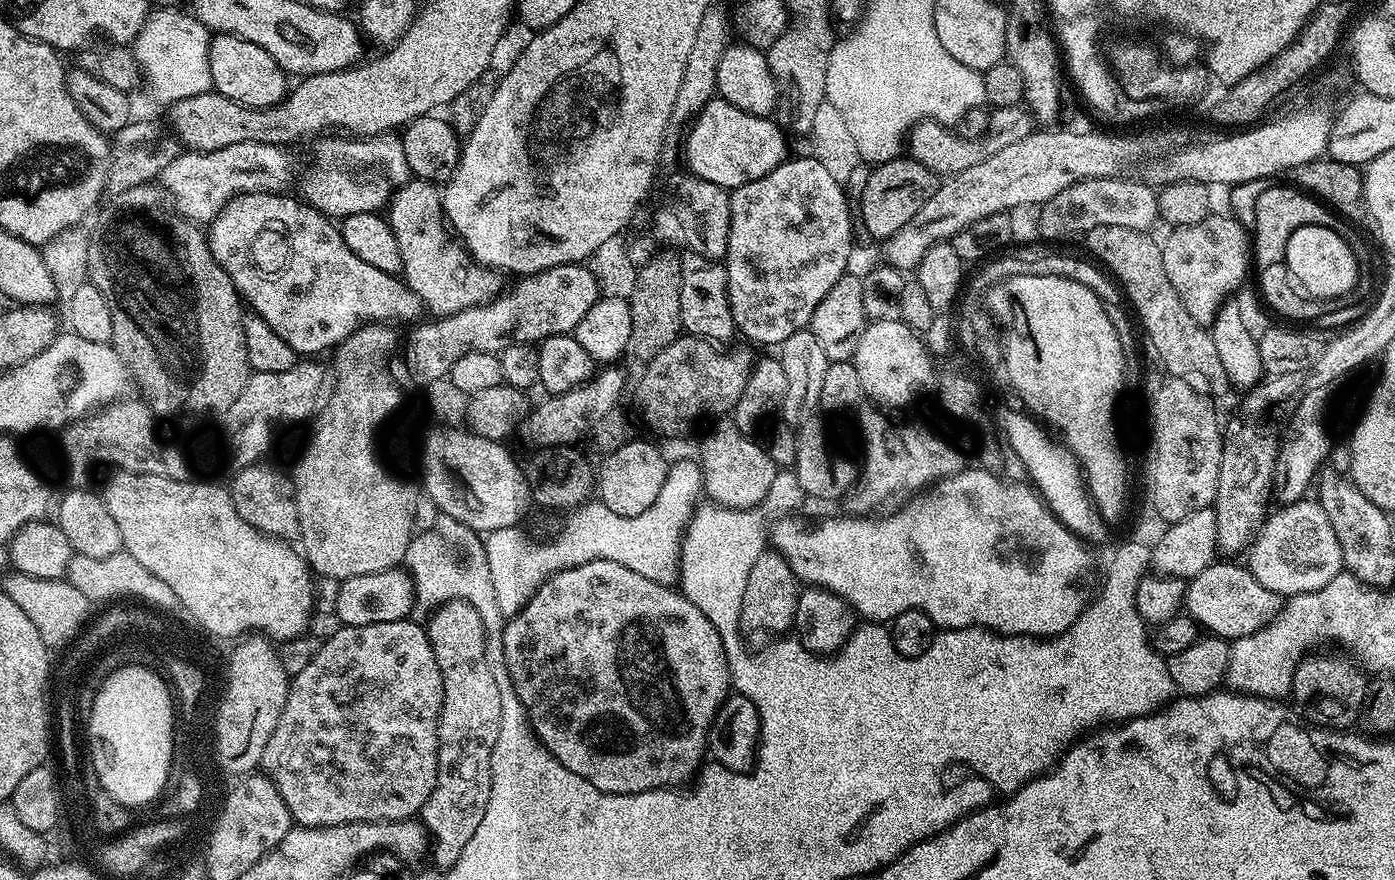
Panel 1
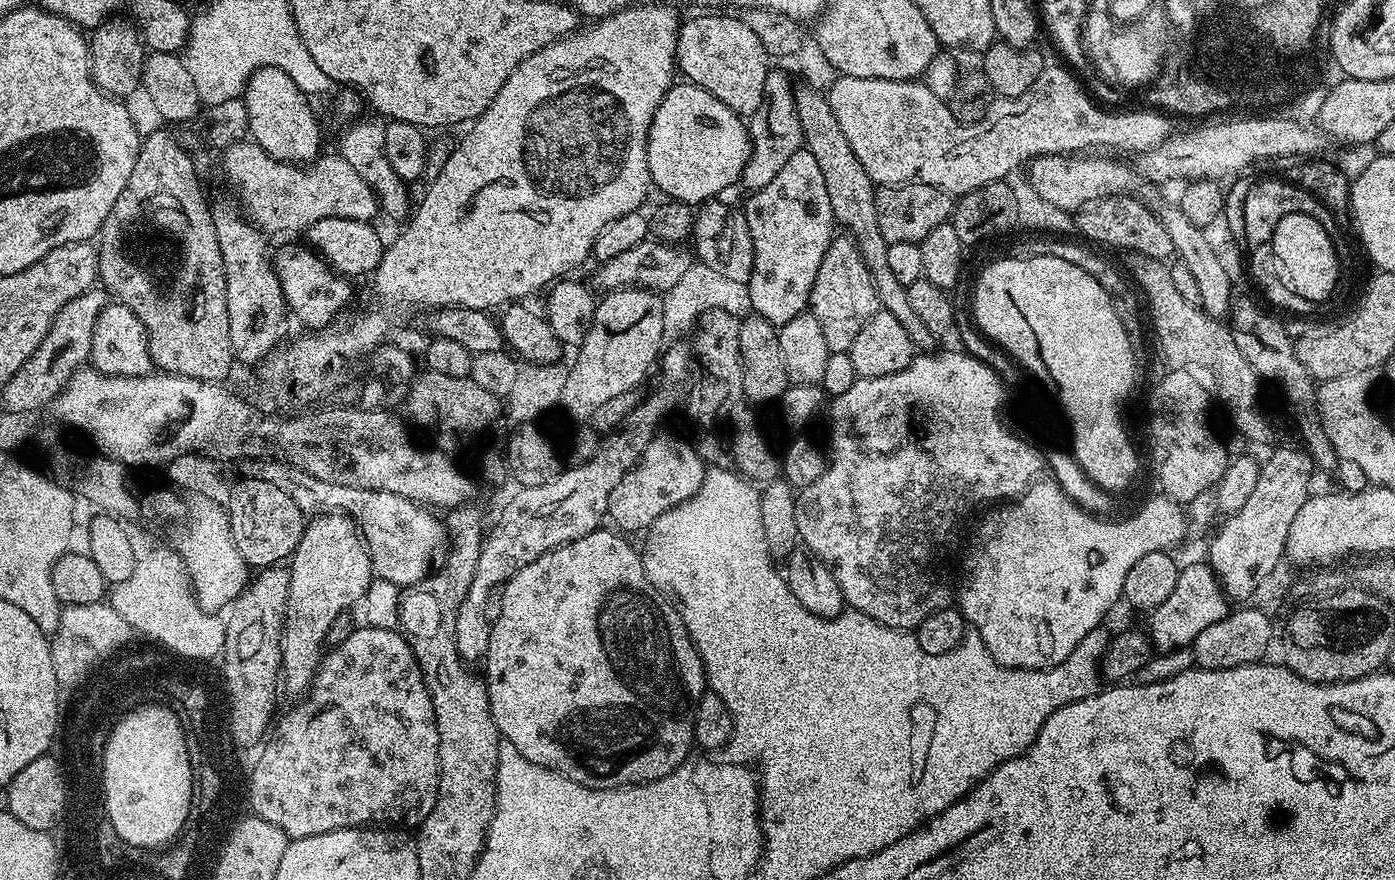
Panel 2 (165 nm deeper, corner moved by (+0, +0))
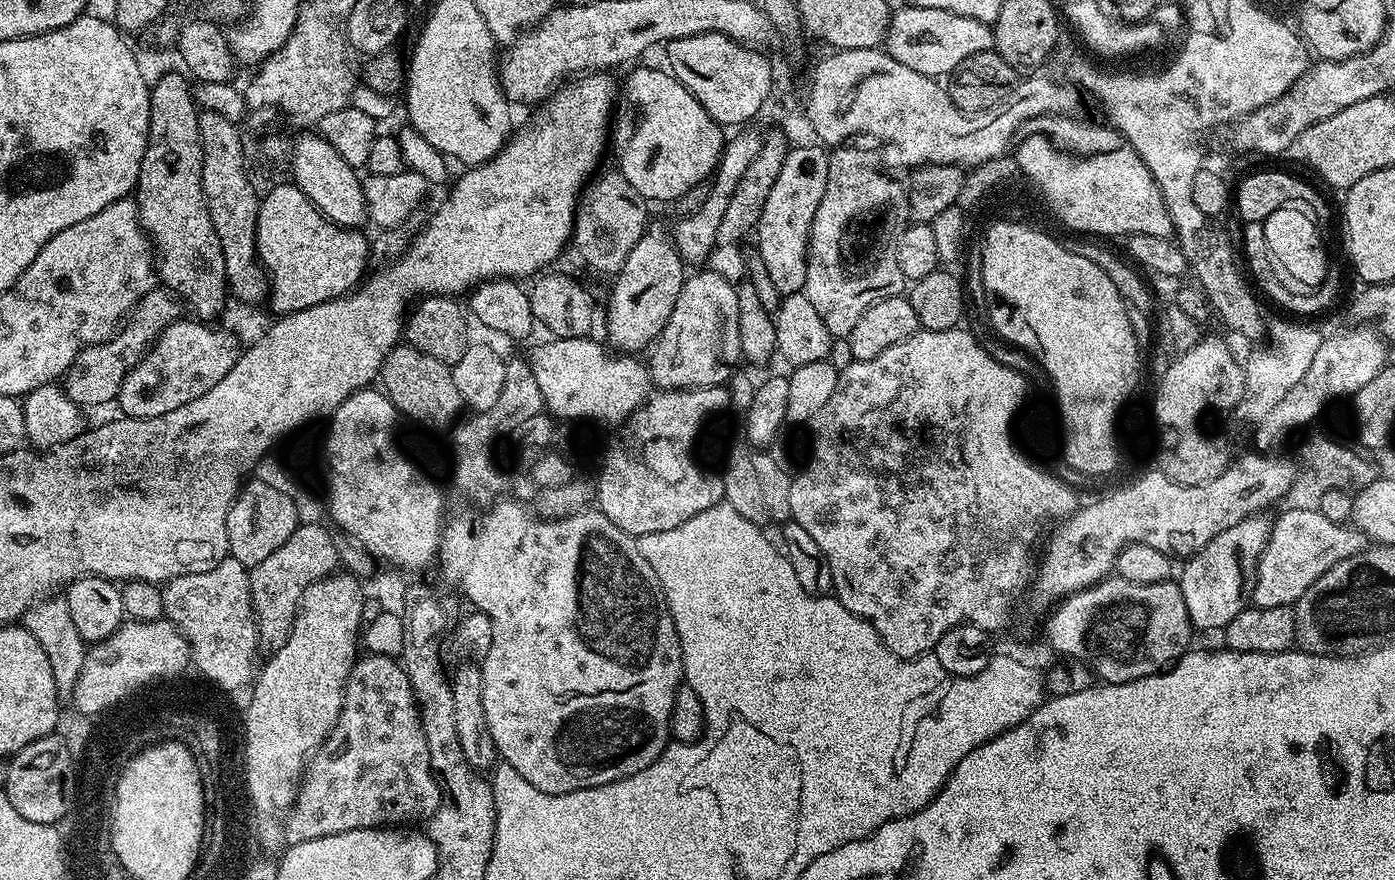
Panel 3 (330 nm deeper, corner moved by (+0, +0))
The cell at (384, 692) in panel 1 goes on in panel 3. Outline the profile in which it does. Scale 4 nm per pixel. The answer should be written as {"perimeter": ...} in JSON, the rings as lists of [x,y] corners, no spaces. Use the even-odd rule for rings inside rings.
{"perimeter":[[[361,655],[348,675],[340,716],[304,769],[296,799],[282,821],[283,839],[288,844],[297,844],[359,828],[412,826],[415,820],[431,820],[439,805],[440,783],[432,774],[430,750],[426,750],[426,734],[420,725],[416,695],[412,693],[401,661],[390,656]]]}

